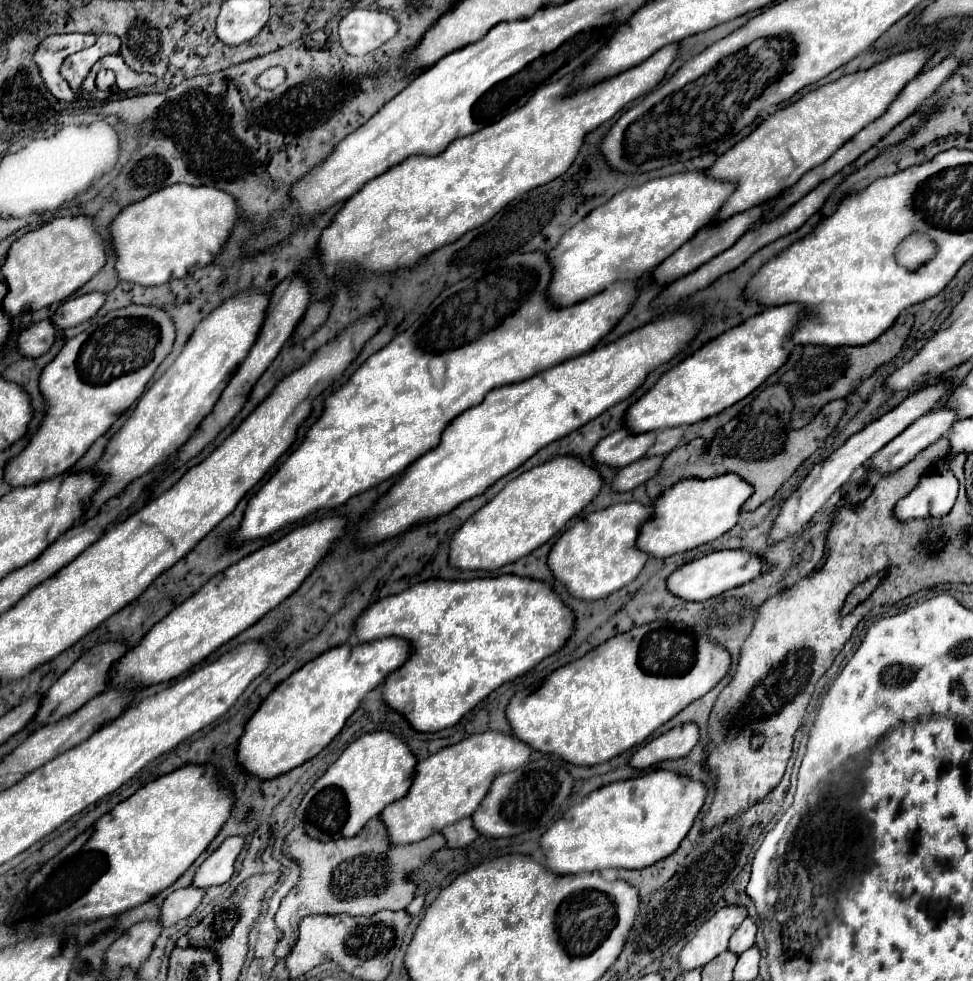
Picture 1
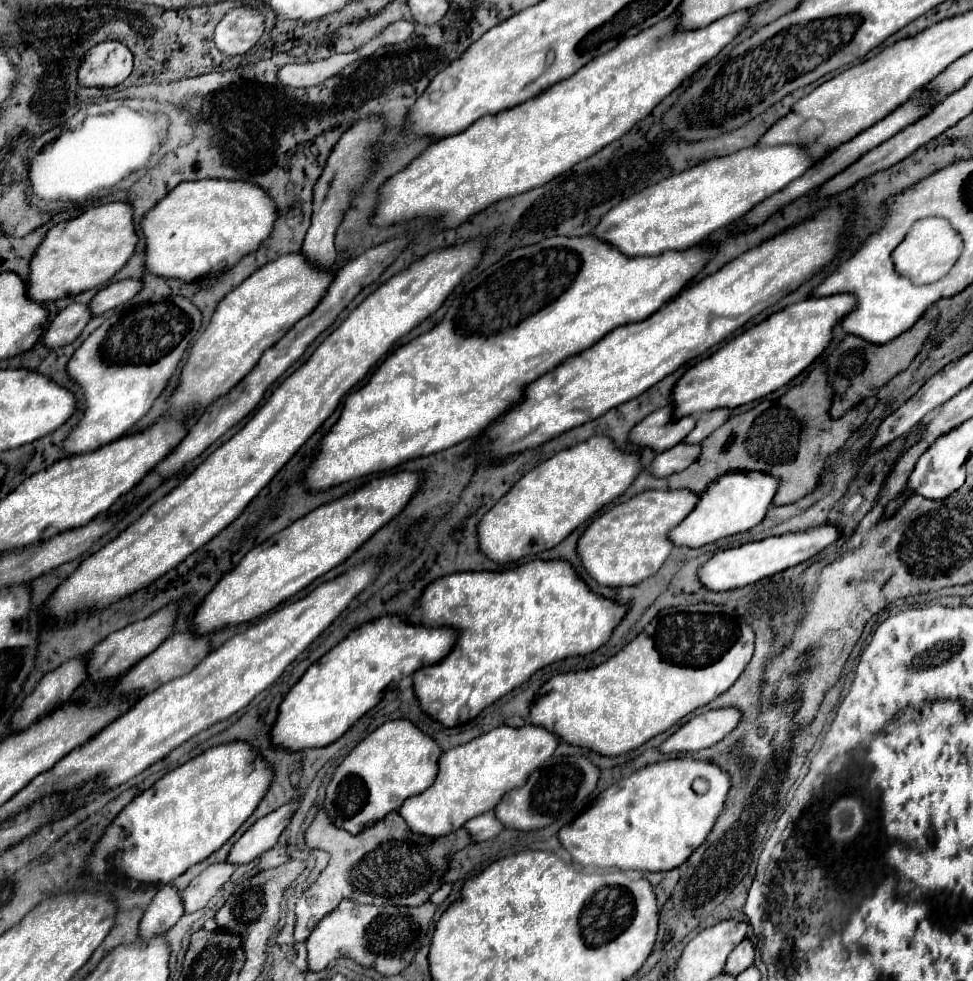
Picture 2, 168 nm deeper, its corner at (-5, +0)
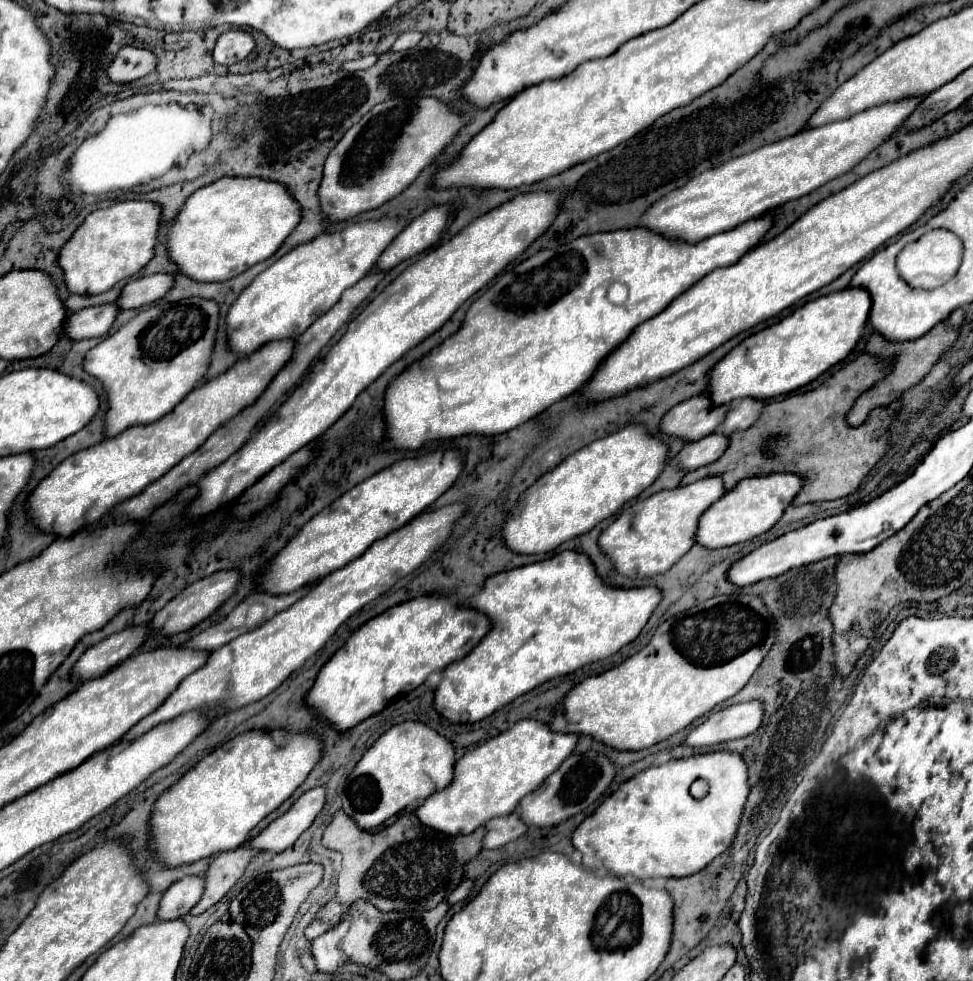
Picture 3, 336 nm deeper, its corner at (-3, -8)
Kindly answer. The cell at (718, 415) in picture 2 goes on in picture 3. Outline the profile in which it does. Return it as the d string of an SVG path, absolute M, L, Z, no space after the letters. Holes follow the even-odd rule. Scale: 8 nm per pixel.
M743 398L739 402L733 404L733 410L729 410L723 426L719 426L721 434L733 434L737 430L747 430L749 426L753 426L759 416L761 416L761 410L767 402L765 400L759 400L759 398Z

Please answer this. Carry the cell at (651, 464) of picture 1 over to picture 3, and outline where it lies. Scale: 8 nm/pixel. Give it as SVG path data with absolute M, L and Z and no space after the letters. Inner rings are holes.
M713 432L711 436L687 444L677 456L677 464L681 466L681 470L691 472L695 468L715 462L727 450L727 446L729 446L729 436L721 432Z

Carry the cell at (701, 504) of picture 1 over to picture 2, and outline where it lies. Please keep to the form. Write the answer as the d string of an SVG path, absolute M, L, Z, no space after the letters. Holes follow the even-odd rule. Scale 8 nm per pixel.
M729 472L721 478L717 478L715 482L711 482L701 494L699 494L699 502L697 506L691 510L691 514L679 522L669 534L667 538L675 544L675 546L689 546L689 548L699 548L705 544L711 544L719 538L725 536L733 536L739 532L745 532L753 526L757 526L771 500L773 494L777 490L777 480L769 474L761 474L761 472Z

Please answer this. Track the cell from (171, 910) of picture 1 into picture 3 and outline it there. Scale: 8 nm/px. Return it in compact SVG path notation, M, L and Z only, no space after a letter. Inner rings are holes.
M245 844L235 850L217 854L205 874L205 880L207 880L205 892L203 892L201 900L195 904L195 908L191 908L191 914L197 916L197 914L205 912L207 908L211 908L213 904L217 904L229 892L229 888L241 878L247 864L257 854L261 854L261 852L255 848L249 848Z

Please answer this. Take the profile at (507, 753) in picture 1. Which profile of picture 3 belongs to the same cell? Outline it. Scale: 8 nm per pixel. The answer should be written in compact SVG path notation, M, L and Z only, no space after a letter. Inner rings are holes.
M521 720L507 732L459 758L455 764L453 784L431 794L417 810L417 818L425 826L443 830L451 836L471 834L487 820L511 814L523 796L537 790L541 782L573 754L577 740L579 734L561 734L553 732L545 722Z

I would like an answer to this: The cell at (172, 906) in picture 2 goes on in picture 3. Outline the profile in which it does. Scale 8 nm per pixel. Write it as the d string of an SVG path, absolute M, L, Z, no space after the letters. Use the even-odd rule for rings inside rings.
M183 876L163 894L157 916L161 920L175 920L189 914L189 910L199 902L203 890L205 890L203 876Z

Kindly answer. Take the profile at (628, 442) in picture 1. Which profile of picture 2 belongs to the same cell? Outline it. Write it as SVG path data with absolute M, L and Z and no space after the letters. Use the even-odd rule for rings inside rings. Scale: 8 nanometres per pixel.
M665 406L647 418L643 418L631 432L629 442L639 448L651 448L653 452L663 452L667 448L673 448L675 444L689 434L693 428L693 418L685 416L681 420L671 418L671 406Z

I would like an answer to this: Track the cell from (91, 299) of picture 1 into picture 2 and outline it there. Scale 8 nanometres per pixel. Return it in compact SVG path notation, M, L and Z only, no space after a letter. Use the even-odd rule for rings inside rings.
M137 278L113 282L113 284L109 284L107 288L99 290L93 296L93 300L89 302L89 312L93 316L99 316L99 314L103 314L103 312L107 312L107 310L131 300L137 294L139 288L141 288L141 282Z

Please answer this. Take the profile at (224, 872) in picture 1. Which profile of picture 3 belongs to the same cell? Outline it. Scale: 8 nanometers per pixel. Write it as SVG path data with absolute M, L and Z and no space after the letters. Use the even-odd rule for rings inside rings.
M319 786L305 792L281 818L273 820L257 838L249 840L247 846L259 846L263 852L283 852L295 844L295 840L313 824L315 816L325 806L327 788Z

